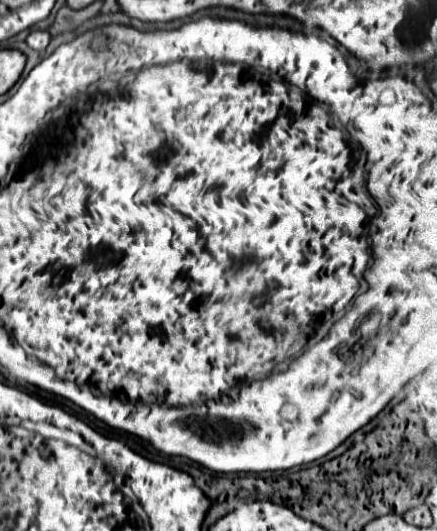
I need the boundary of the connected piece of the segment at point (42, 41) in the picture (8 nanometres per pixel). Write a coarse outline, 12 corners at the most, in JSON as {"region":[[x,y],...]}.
{"region":[[31,32],[29,48],[43,50],[51,40],[49,32]]}

